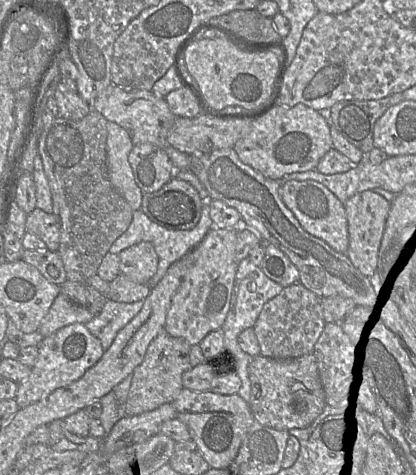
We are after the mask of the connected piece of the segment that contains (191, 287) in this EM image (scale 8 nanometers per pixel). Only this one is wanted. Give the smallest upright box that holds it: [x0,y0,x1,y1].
[164,228,239,346]

